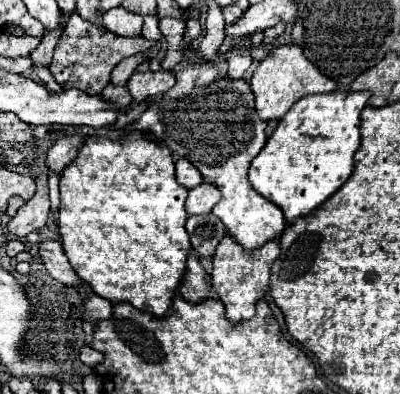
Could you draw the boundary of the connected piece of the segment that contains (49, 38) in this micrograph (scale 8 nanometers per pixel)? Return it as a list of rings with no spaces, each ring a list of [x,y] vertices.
[[[60,26],[58,30],[46,30],[46,34],[44,34],[42,42],[40,42],[40,44],[38,44],[38,48],[30,54],[30,58],[32,58],[32,62],[34,62],[34,66],[36,66],[36,68],[40,68],[40,66],[48,68],[48,66],[50,66],[52,52],[54,52],[54,46],[56,46],[56,42],[58,42],[58,38],[60,38],[60,34],[62,34],[62,26]]]

